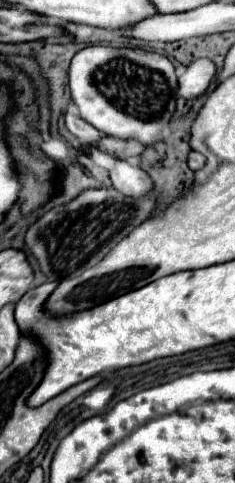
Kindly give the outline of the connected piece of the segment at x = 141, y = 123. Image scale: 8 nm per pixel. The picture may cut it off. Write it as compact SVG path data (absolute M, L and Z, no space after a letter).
M94 44L72 58L70 90L80 116L96 130L116 140L138 140L144 146L154 146L162 140L176 112L178 80L174 64L162 54Z

